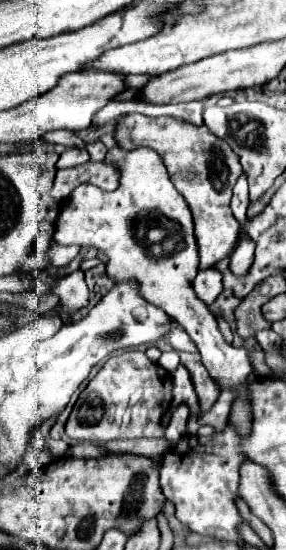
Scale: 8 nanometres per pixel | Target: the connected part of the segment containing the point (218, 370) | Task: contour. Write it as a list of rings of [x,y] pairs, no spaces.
[[[111,147],[105,155],[105,161],[113,167],[119,167],[119,187],[107,193],[91,185],[79,185],[71,197],[61,203],[55,241],[59,245],[101,249],[109,257],[107,271],[113,281],[139,279],[139,283],[143,283],[143,295],[147,295],[151,303],[161,307],[169,317],[185,327],[201,353],[203,365],[219,389],[235,391],[229,423],[241,437],[247,437],[251,433],[253,421],[247,377],[253,373],[253,367],[249,363],[249,351],[245,347],[233,347],[225,341],[215,317],[193,291],[199,257],[191,209],[175,191],[163,161],[159,155],[155,155],[155,151],[119,151],[119,147]]]

